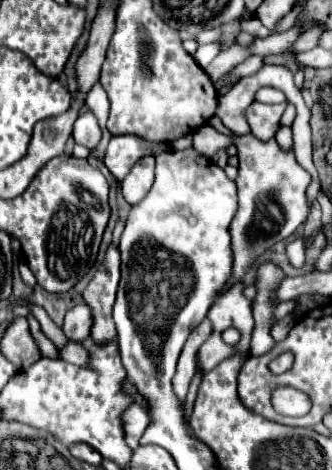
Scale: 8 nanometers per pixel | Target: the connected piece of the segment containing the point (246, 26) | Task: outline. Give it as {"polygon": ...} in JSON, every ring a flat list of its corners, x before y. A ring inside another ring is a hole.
{"polygon":[[251,17,251,19,241,21,241,31,251,33,251,35,255,35,255,37,267,37,267,35,271,33,257,17]]}

